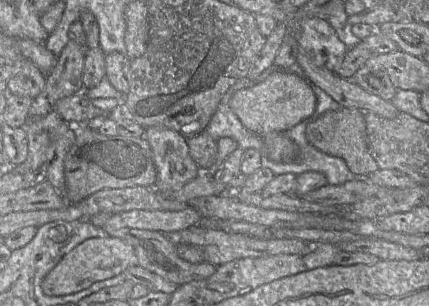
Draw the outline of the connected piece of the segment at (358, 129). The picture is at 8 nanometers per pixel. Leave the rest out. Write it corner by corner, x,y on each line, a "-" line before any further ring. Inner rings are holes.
353,107
329,110
306,121
308,141
320,151
345,160
349,169
357,177
367,177
379,169
368,147
364,113

